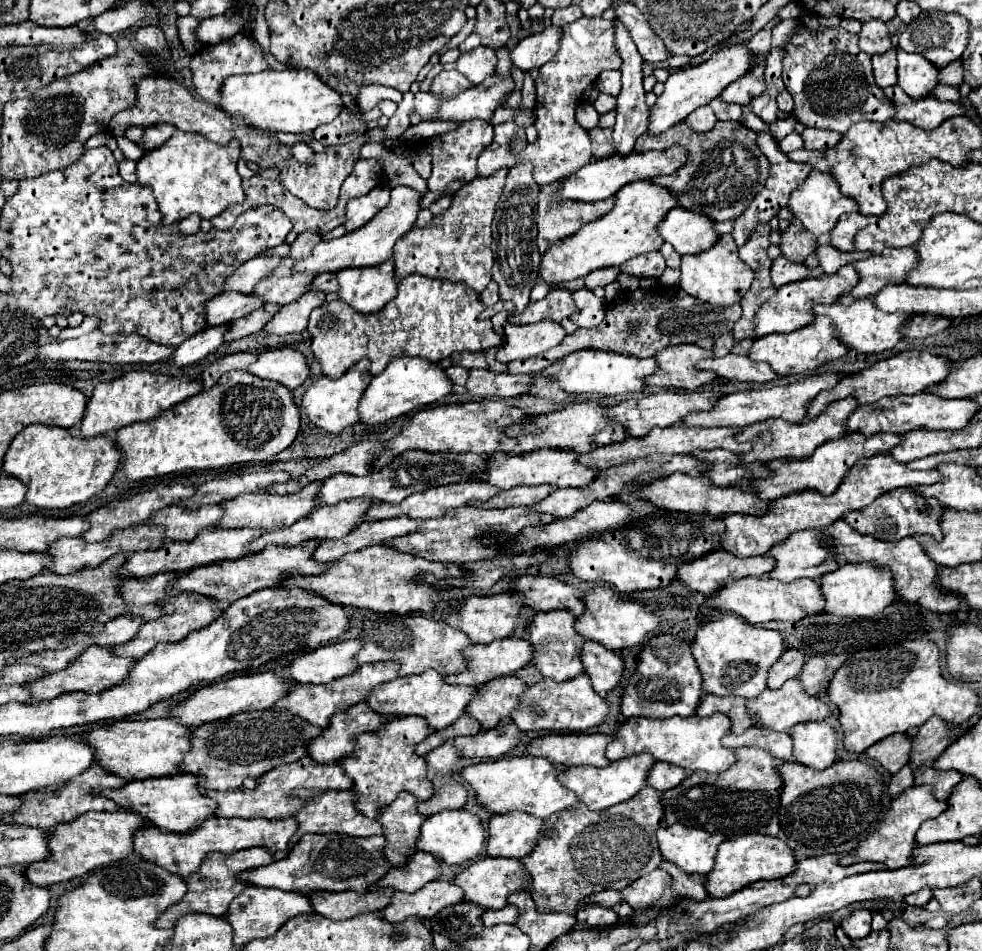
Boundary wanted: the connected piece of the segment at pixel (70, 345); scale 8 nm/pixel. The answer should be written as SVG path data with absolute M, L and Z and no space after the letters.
M94 330L80 338L58 340L38 348L36 358L42 360L88 360L88 362L110 362L110 364L138 364L138 362L160 362L172 354L172 346L160 346L140 334L114 334L108 336L102 330Z

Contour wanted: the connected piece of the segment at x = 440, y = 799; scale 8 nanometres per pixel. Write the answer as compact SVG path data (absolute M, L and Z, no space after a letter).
M450 740L426 754L428 778L436 786L436 794L434 798L420 802L420 814L432 816L442 810L460 810L466 806L468 790L462 782L456 780L454 774L454 766L460 762L460 758L460 750L456 750L456 746Z

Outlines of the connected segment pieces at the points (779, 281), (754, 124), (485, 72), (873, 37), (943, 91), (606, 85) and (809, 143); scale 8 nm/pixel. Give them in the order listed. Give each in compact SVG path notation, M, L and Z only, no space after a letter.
M778 258L774 260L772 268L770 268L770 278L772 278L772 284L778 288L778 286L784 286L788 282L798 282L798 280L804 280L806 276L822 276L824 272L820 268L814 268L814 270L808 270L804 264L796 264L796 262L790 262L786 258Z
M744 112L742 114L742 118L740 118L740 122L744 122L750 130L754 130L754 132L766 131L769 132L768 124L762 122L756 114L752 114L752 112Z
M474 48L470 52L462 52L456 70L464 74L472 84L480 84L484 78L492 76L492 70L496 66L496 52L492 48Z
M868 20L862 24L860 30L860 48L874 56L874 54L884 54L892 48L892 38L888 24L882 20Z
M936 85L930 96L934 96L940 101L959 102L961 100L959 86Z
M608 70L608 72L600 74L596 86L604 94L618 96L620 94L620 88L622 88L622 84L620 84L620 70Z
M804 128L802 140L804 140L804 148L806 150L828 150L828 148L832 148L840 140L840 134L836 134L832 130Z

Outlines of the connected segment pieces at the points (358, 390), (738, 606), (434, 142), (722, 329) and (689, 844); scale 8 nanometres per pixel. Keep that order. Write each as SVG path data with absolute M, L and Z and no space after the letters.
M360 360L336 380L330 380L330 378L322 376L316 382L312 382L308 386L308 390L302 394L302 408L306 410L308 420L312 424L316 424L318 428L324 428L326 432L332 432L332 434L344 430L350 424L356 424L358 422L356 406L358 406L360 394L362 394L364 386L368 386L370 378L372 376L368 374L368 360Z
M740 578L740 582L732 582L732 586L726 586L724 590L718 590L714 596L710 596L712 606L738 614L750 624L762 624L770 620L780 622L798 622L806 616L814 616L824 612L824 596L820 590L820 582L800 578L790 584L784 584L774 578Z
M468 120L468 122L460 122L458 128L450 132L444 132L440 136L426 140L422 146L430 150L430 156L432 156L432 176L428 178L430 192L452 194L450 184L454 180L460 180L464 186L472 182L476 178L476 154L480 154L480 150L484 150L492 142L492 136L494 136L492 124Z
M656 286L654 290L636 290L630 294L630 298L626 300L626 310L622 310L622 314L612 314L612 306L610 306L610 314L608 318L604 318L604 322L592 330L586 328L578 328L574 334L568 334L558 346L554 346L552 350L546 350L544 354L538 354L530 360L514 360L508 364L508 374L526 374L526 372L542 372L544 368L548 368L552 362L556 362L558 358L562 358L564 354L576 352L576 350L584 350L584 348L596 348L596 350L606 350L606 352L618 352L618 354L626 354L626 356L634 356L634 358L648 358L654 356L656 352L660 352L664 346L670 344L690 344L696 342L700 338L718 338L722 334L732 332L734 322L740 318L740 304L732 304L732 306L708 306L706 302L700 302L698 298L692 298L688 294L684 294L684 290L680 290L678 286L674 288L664 288L664 286Z
M680 824L658 830L658 848L662 858L688 874L708 874L722 840L722 834L708 834Z

